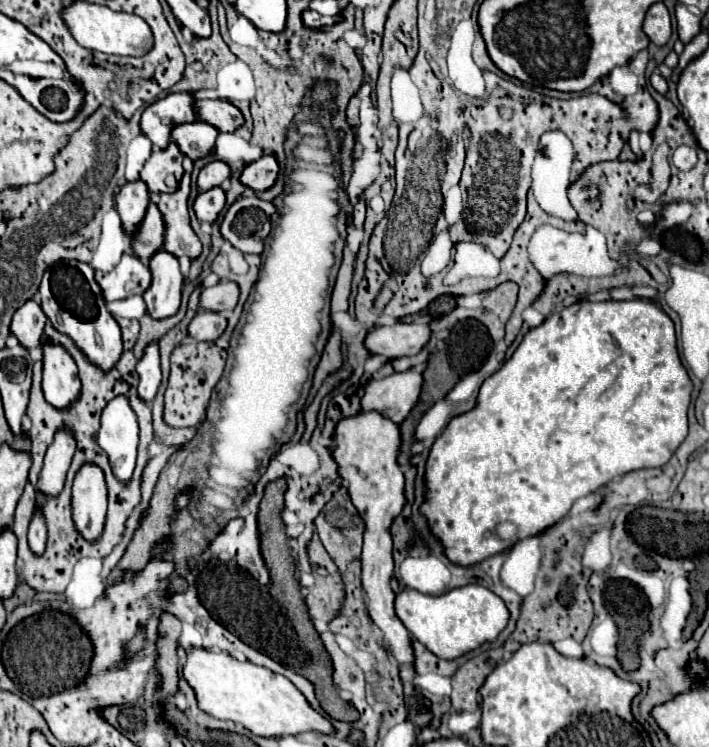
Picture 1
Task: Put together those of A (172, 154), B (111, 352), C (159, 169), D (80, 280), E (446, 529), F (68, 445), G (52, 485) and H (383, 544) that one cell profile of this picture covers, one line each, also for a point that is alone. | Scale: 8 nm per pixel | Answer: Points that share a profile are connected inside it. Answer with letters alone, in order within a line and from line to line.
A C
B D
E
F G
H

